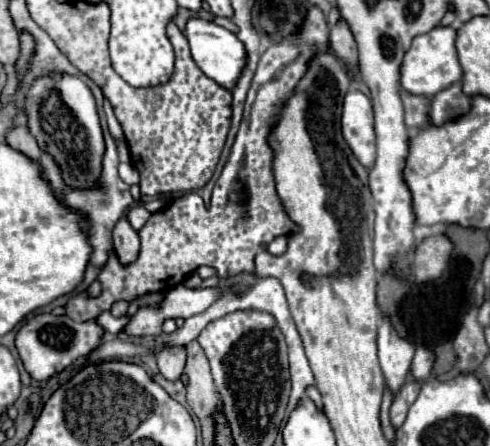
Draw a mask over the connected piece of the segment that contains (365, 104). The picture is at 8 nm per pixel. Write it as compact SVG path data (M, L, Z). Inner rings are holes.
M350 90L344 96L342 110L342 136L358 162L364 168L372 168L374 164L374 112L372 102L360 90Z

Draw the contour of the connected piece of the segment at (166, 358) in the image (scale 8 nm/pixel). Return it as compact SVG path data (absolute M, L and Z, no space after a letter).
M164 346L156 352L158 370L168 380L178 380L184 372L186 364L186 350L182 346Z

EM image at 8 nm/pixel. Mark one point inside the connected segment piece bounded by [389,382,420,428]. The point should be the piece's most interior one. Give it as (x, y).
(407, 394)

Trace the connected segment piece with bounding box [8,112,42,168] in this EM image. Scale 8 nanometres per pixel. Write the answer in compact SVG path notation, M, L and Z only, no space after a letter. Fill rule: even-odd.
M24 112L18 114L16 128L12 128L10 134L8 134L8 144L10 144L10 148L14 148L16 152L22 152L36 166L42 168L42 164L40 164L40 150L38 150L38 144L34 144L34 138L26 130L26 114Z

